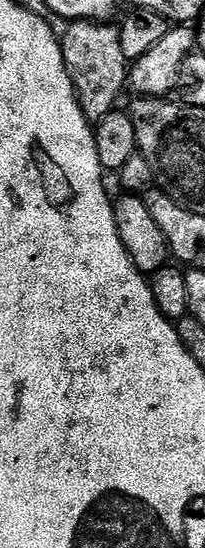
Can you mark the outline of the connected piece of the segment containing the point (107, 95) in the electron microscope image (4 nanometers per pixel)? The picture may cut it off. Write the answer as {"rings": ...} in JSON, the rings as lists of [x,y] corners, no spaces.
{"rings":[[[72,21],[69,22],[65,26],[66,30],[61,30],[60,40],[62,42],[62,54],[64,55],[64,63],[66,64],[67,71],[70,72],[70,78],[72,79],[72,83],[74,84],[74,88],[78,95],[78,102],[80,103],[80,107],[84,111],[84,115],[86,116],[87,121],[91,123],[96,123],[100,119],[104,119],[104,115],[108,115],[109,113],[115,112],[116,106],[114,105],[118,101],[118,96],[121,95],[122,89],[127,88],[128,85],[128,60],[126,59],[123,48],[121,46],[121,31],[117,24],[114,23],[103,23],[101,21]]]}

